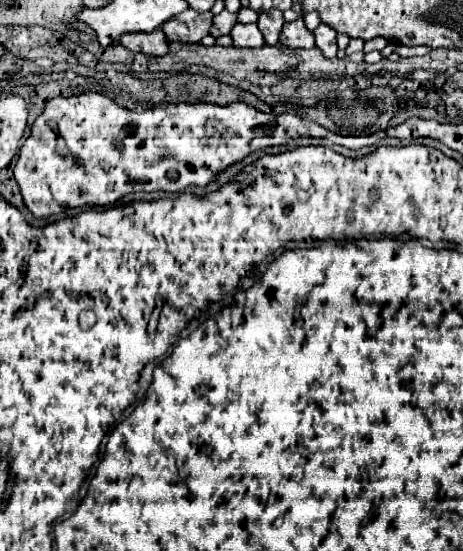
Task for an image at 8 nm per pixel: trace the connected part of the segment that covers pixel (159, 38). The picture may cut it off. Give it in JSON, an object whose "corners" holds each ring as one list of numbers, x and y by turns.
{"corners":[[162,30,124,34,120,38,120,44,132,52,142,52,150,56,164,56,168,52,168,40]]}

